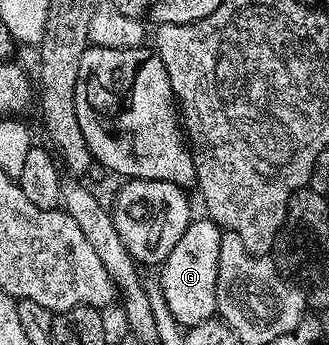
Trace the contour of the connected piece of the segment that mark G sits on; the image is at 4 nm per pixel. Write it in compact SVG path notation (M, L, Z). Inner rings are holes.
M195 217L191 221L184 236L180 236L176 248L168 252L160 267L162 295L172 316L184 328L207 322L209 318L215 317L218 308L216 272L220 268L220 240L223 229L210 217L201 217Z

